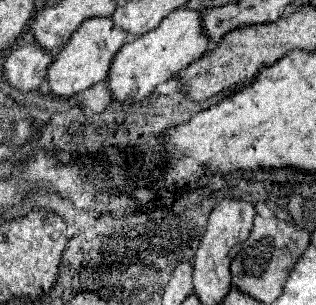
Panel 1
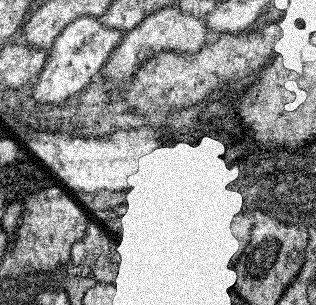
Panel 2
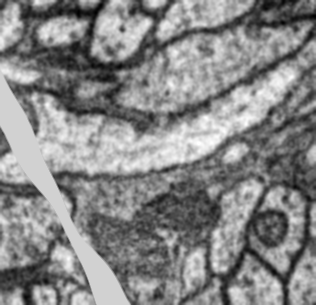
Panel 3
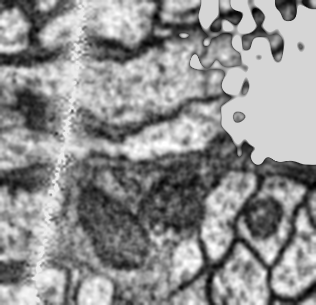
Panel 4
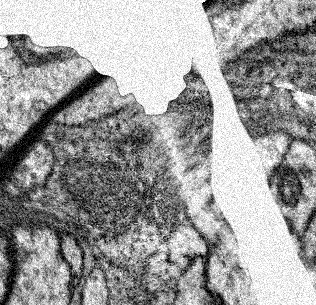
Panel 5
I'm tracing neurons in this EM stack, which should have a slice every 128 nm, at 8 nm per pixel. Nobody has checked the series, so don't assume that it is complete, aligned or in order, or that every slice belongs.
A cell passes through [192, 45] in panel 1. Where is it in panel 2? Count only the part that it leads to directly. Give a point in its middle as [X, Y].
[166, 30]

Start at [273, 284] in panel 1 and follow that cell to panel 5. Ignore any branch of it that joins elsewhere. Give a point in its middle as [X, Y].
[296, 187]

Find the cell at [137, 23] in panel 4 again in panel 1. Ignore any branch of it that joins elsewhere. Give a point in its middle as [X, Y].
[85, 61]

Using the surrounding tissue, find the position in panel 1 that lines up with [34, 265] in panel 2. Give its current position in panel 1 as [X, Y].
[15, 273]

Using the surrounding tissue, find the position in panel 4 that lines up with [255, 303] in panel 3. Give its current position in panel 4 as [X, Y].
[244, 304]

